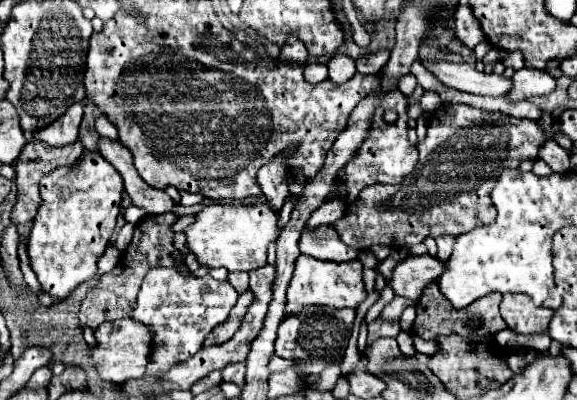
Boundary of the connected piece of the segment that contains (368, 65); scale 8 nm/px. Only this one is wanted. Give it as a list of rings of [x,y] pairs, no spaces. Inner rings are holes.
[[[382,50],[376,54],[360,56],[356,60],[356,68],[358,72],[364,72],[364,74],[378,74],[386,62],[388,62],[388,50]]]

